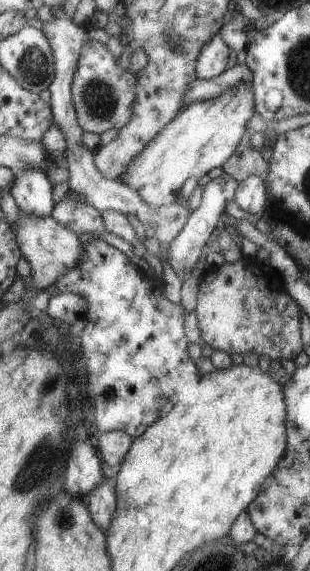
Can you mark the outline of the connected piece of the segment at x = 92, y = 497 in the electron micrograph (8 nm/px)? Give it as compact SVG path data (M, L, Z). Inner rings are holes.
M117 478L104 480L87 497L90 513L94 521L105 531L108 531L112 517L117 507Z

